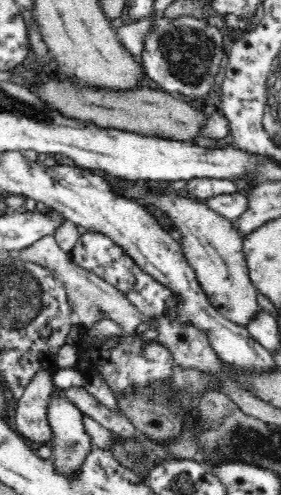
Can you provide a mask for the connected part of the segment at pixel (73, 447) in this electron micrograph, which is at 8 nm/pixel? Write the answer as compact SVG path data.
M52 397L49 416L54 430L54 435L49 441L55 452L53 457L66 468L78 465L82 457L86 457L91 450L92 442L83 429L80 410L72 402Z

